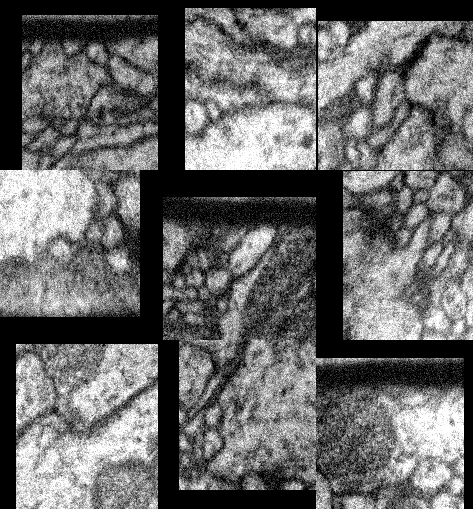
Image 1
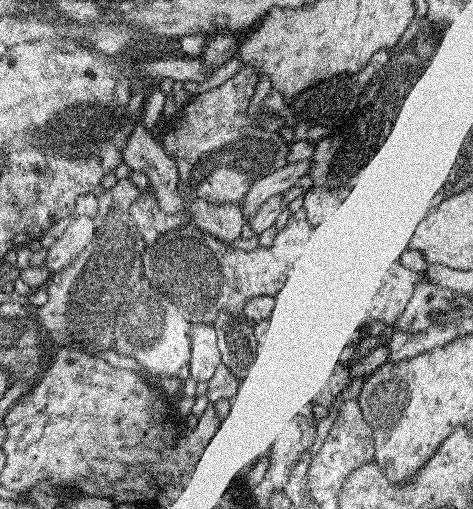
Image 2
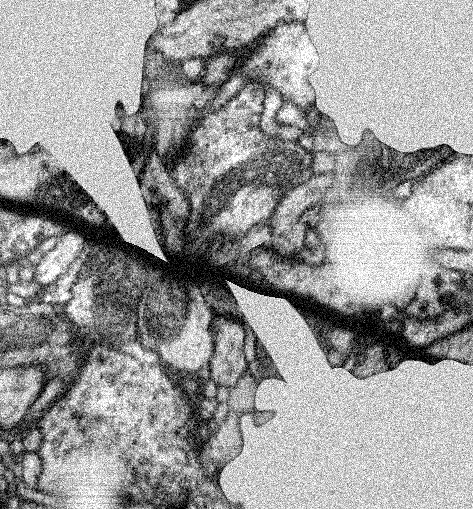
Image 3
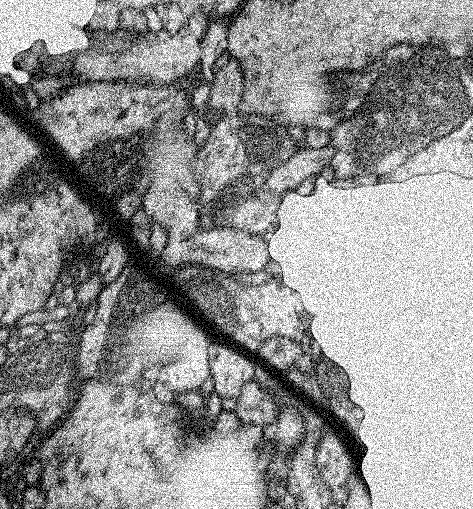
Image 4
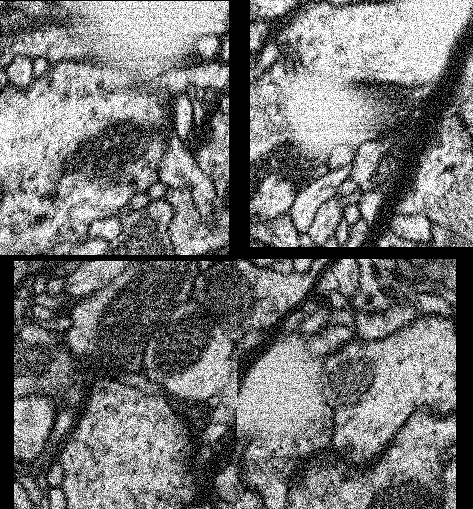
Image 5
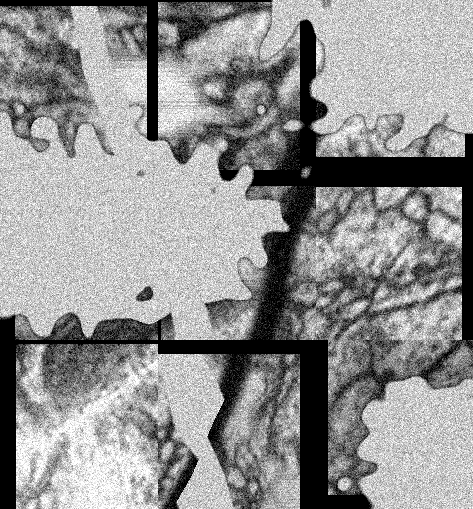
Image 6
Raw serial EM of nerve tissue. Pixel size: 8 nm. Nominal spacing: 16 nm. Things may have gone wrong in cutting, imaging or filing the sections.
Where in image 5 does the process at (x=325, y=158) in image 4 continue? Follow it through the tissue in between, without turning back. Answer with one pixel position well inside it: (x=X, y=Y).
(x=308, y=200)

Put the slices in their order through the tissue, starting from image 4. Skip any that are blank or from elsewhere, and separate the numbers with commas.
4, 1, 6, 2, 3, 5

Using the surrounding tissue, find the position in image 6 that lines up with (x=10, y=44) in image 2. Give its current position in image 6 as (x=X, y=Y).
(x=31, y=104)

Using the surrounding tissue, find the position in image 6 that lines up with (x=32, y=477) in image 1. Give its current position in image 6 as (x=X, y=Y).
(x=348, y=441)

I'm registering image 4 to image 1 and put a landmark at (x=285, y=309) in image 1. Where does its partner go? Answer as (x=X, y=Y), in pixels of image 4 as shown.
(x=147, y=315)

